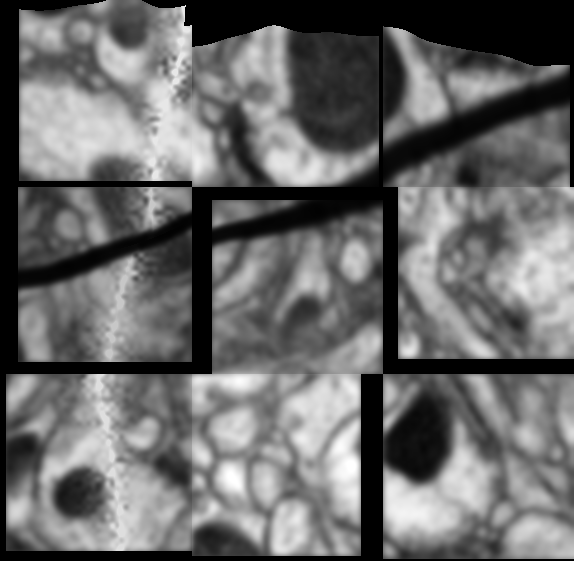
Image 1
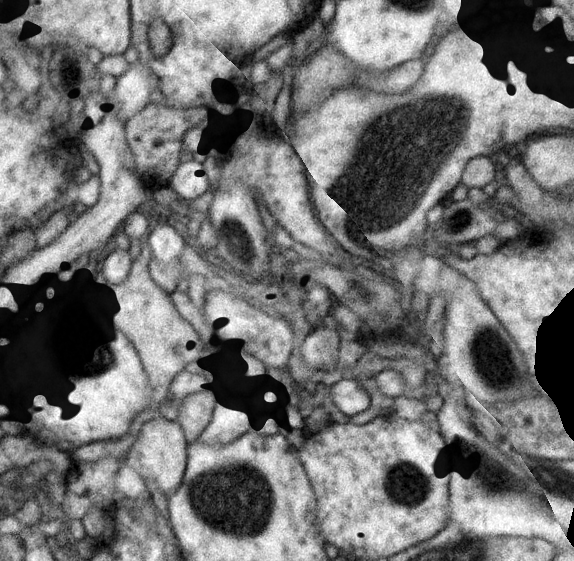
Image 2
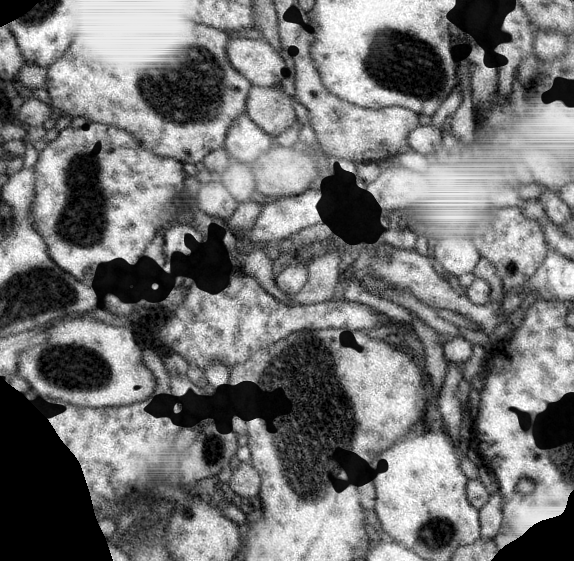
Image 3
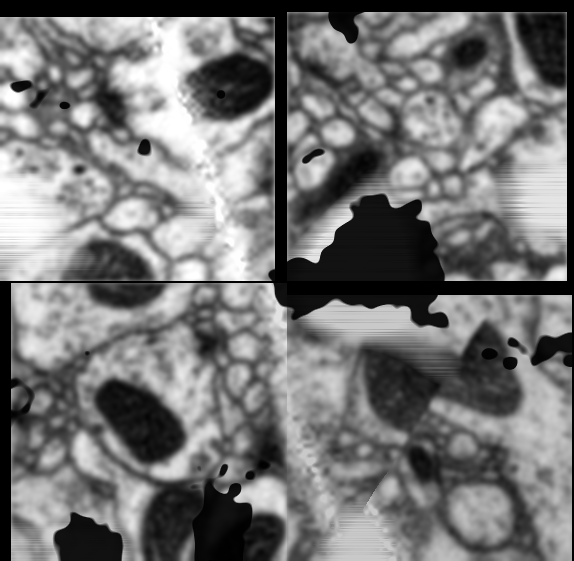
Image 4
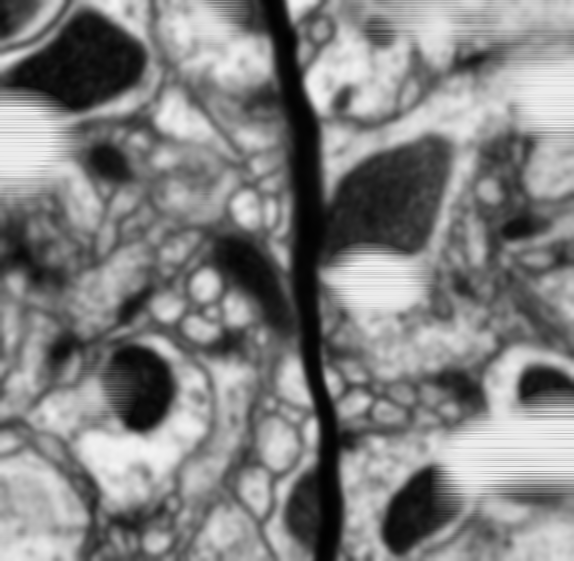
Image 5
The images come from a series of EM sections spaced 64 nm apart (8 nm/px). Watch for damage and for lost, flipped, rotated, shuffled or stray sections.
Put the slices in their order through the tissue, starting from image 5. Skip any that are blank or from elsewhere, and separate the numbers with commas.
5, 4, 3, 1, 2

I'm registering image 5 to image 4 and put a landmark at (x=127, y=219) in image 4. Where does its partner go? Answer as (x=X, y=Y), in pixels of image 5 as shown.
(x=261, y=496)

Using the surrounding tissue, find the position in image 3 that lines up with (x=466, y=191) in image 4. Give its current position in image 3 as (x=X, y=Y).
(x=485, y=308)

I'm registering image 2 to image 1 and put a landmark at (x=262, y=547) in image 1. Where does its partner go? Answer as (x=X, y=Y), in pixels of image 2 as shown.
(x=188, y=474)

